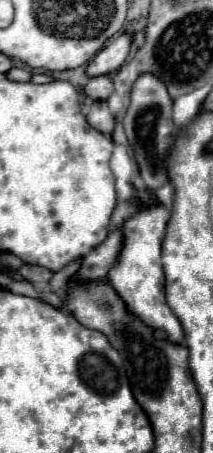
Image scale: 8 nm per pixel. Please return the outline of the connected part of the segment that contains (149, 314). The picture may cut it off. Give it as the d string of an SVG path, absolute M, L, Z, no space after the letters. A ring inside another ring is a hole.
M162 205L156 207L144 207L138 215L128 219L124 223L124 247L116 261L116 265L110 269L110 285L120 295L120 299L126 303L128 311L138 317L144 325L152 329L162 329L168 335L170 343L182 343L184 333L182 325L172 313L172 309L166 305L164 299L164 271L162 271L162 241L166 235L166 225L170 219L170 211Z

